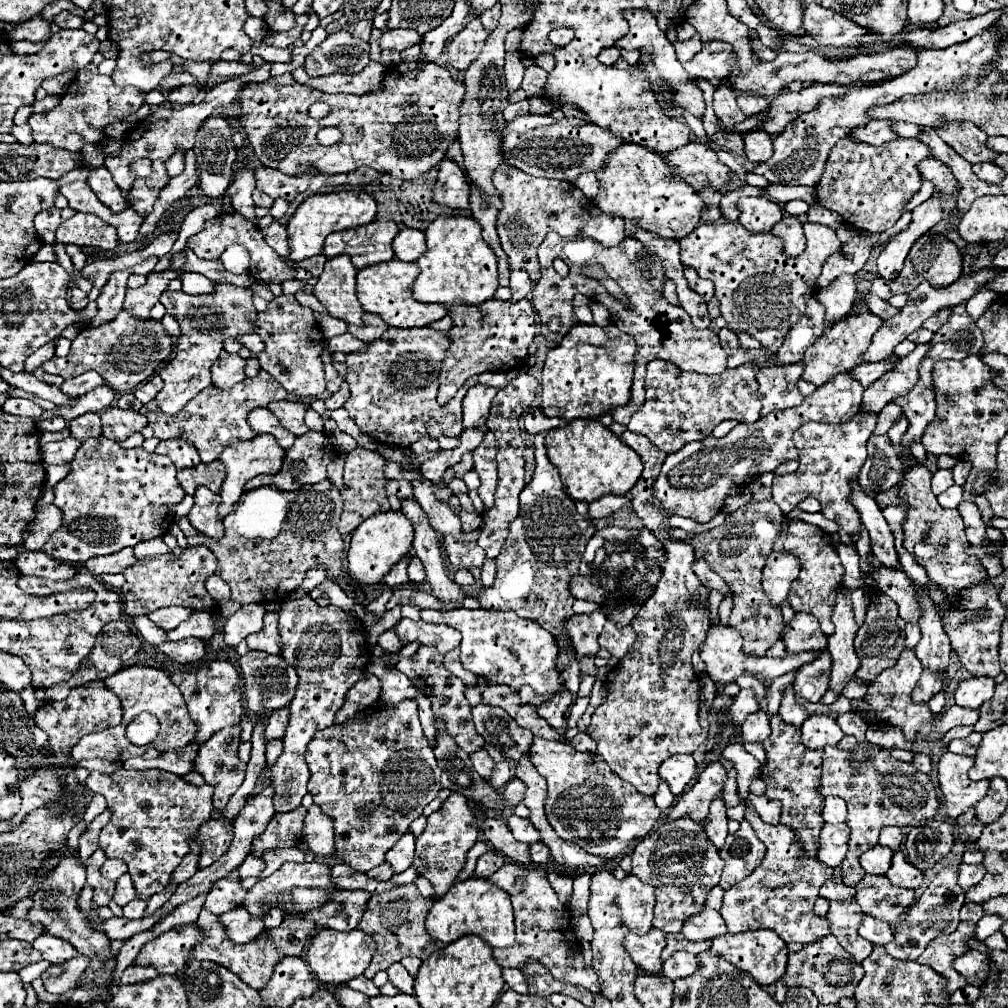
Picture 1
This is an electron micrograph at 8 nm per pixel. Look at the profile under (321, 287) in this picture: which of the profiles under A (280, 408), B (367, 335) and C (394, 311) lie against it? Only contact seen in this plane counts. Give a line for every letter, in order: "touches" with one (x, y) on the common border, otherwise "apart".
A: apart
B: touches (360, 323)
C: touches (356, 295)

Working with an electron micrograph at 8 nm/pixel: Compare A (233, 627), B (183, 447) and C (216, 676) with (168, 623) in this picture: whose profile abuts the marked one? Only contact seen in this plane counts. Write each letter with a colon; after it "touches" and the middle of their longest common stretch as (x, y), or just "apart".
A: apart
B: apart
C: apart

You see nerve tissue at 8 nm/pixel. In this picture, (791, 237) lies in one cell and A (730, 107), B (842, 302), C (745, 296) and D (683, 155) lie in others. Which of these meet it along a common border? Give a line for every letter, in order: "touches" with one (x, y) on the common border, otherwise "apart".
A: apart
B: apart
C: touches (784, 242)
D: apart

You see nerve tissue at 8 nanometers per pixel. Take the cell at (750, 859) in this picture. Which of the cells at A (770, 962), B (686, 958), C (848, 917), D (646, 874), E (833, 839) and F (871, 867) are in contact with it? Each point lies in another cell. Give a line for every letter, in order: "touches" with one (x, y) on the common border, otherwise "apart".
A: apart
B: apart
C: apart
D: touches (723, 866)
E: apart
F: apart

